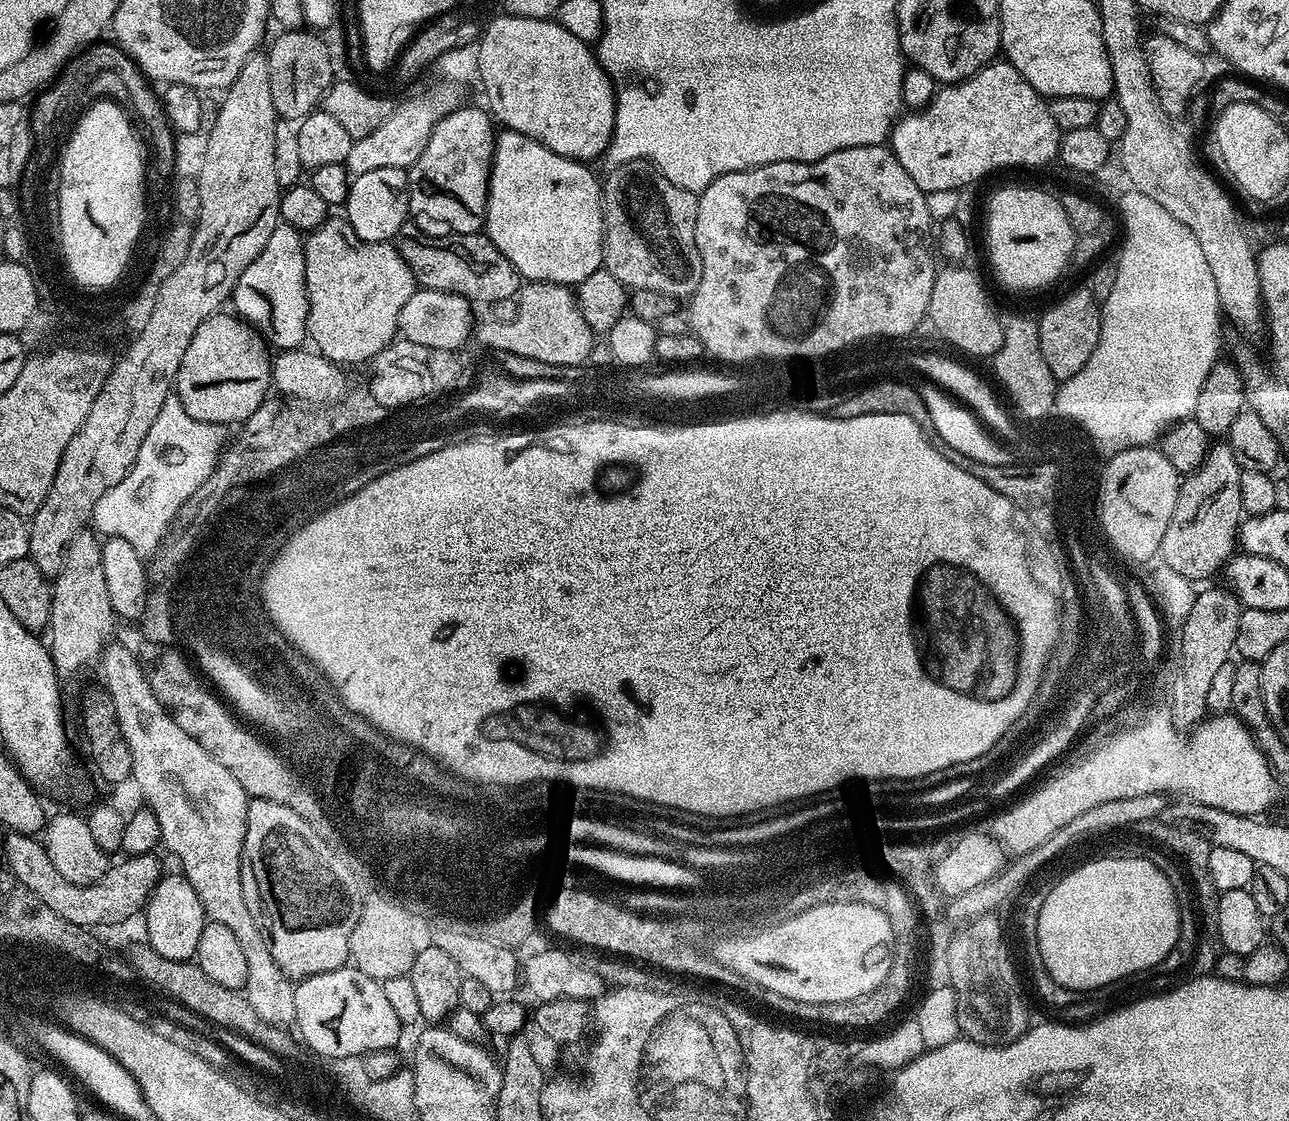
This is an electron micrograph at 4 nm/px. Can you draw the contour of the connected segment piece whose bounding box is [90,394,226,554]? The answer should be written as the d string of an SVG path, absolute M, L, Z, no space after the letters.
M170 394L166 402L162 402L162 410L158 410L158 418L154 418L154 426L150 426L150 434L146 434L146 442L142 442L142 450L138 450L138 458L126 478L122 478L118 486L106 490L106 494L98 498L92 511L91 527L104 538L126 538L126 542L130 542L130 546L142 554L155 553L164 543L164 536L172 525L168 516L175 511L176 505L194 494L215 471L217 461L226 447L224 432L226 428L223 424L198 422L198 418L190 418L180 399Z

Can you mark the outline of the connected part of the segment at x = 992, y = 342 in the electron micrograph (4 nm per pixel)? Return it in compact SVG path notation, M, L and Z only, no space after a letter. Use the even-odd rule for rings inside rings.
M948 266L952 268L941 267L936 274L934 289L936 295L933 296L929 310L933 313L931 327L936 327L936 332L948 344L953 344L960 352L965 352L968 356L988 356L995 357L997 350L1002 346L1002 323L1001 313L996 313L996 308L992 305L992 300L988 297L988 292L984 289L984 284L968 268L964 266Z

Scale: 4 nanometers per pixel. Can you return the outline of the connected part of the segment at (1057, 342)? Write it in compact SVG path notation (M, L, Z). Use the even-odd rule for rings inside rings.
M1091 291L1072 292L1065 300L1060 300L1044 317L1039 317L1040 341L1042 354L1046 358L1046 366L1054 374L1057 382L1069 380L1086 362L1090 362L1090 354L1094 354L1094 346L1098 346L1100 337L1100 313L1097 301L1092 299Z

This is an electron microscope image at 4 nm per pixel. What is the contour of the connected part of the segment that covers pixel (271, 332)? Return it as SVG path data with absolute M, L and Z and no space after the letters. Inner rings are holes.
M279 223L270 234L270 242L262 246L262 254L242 270L230 304L251 324L273 349L291 350L301 347L308 336L308 291L306 290L305 237L286 223Z

